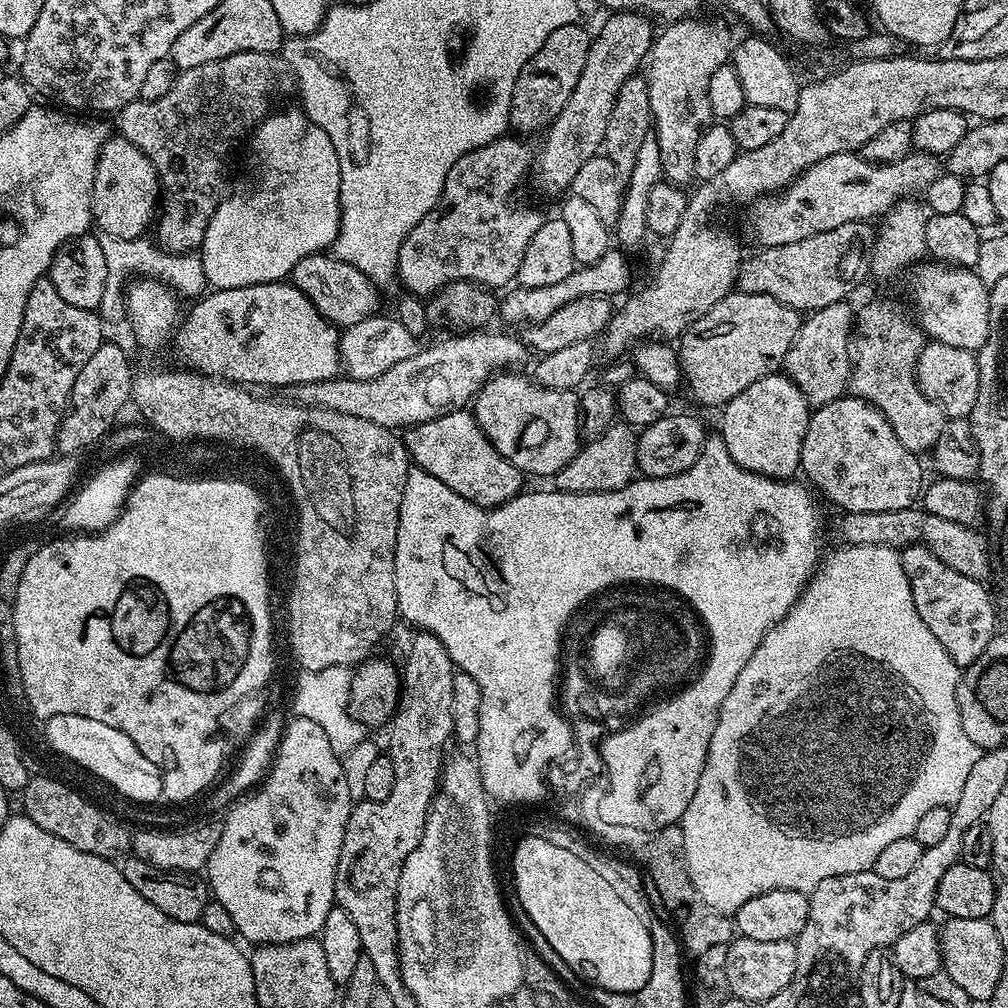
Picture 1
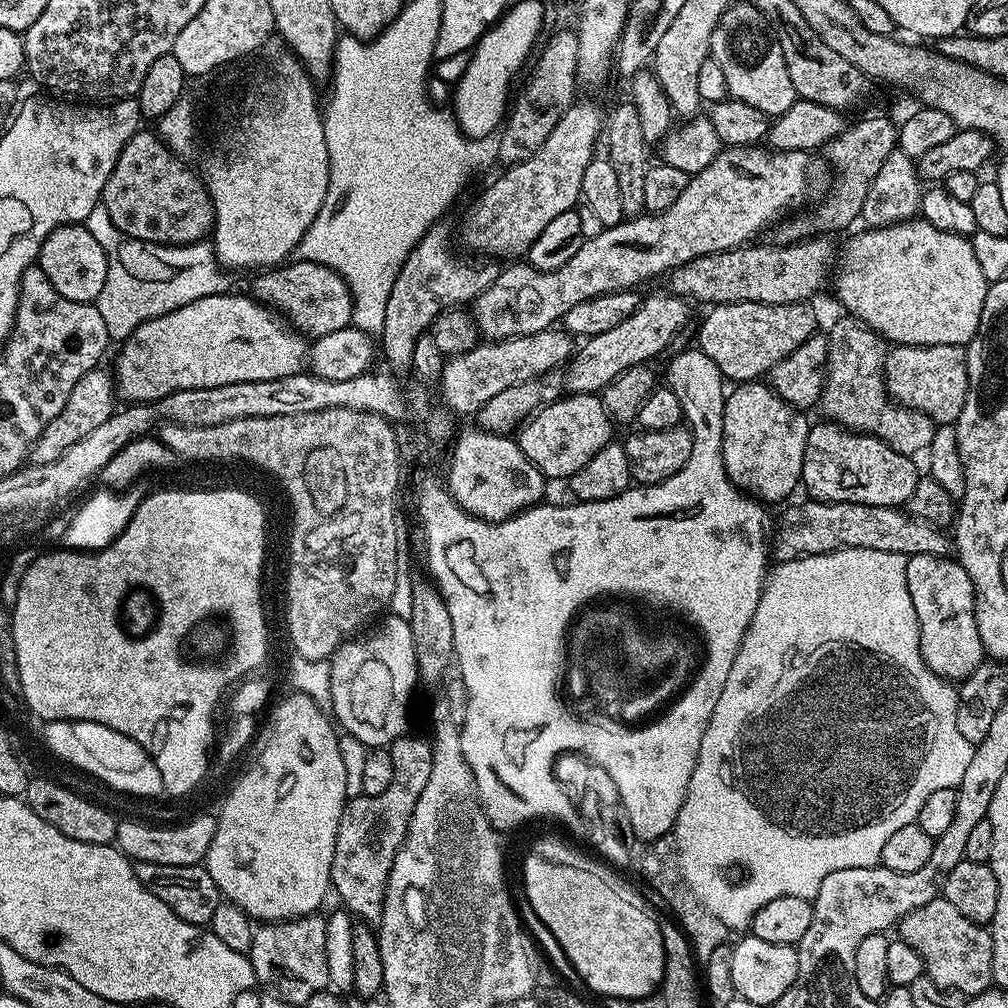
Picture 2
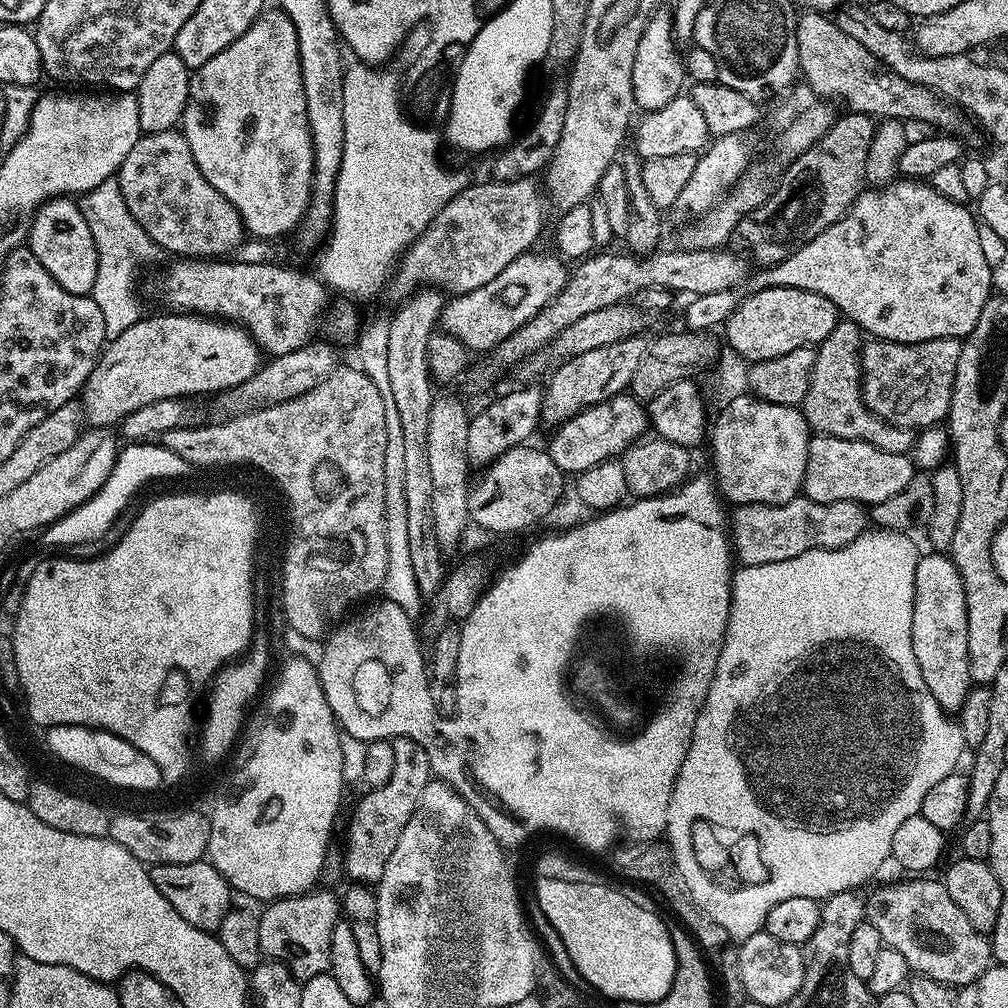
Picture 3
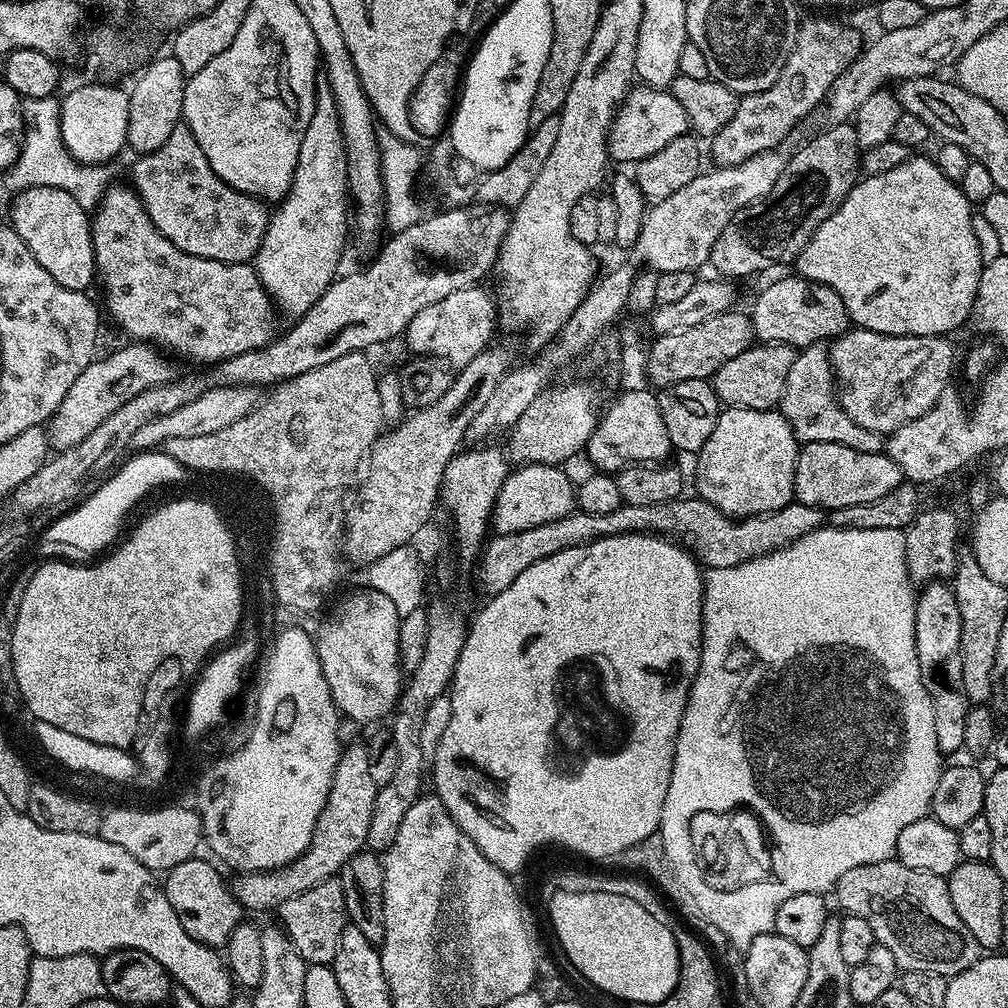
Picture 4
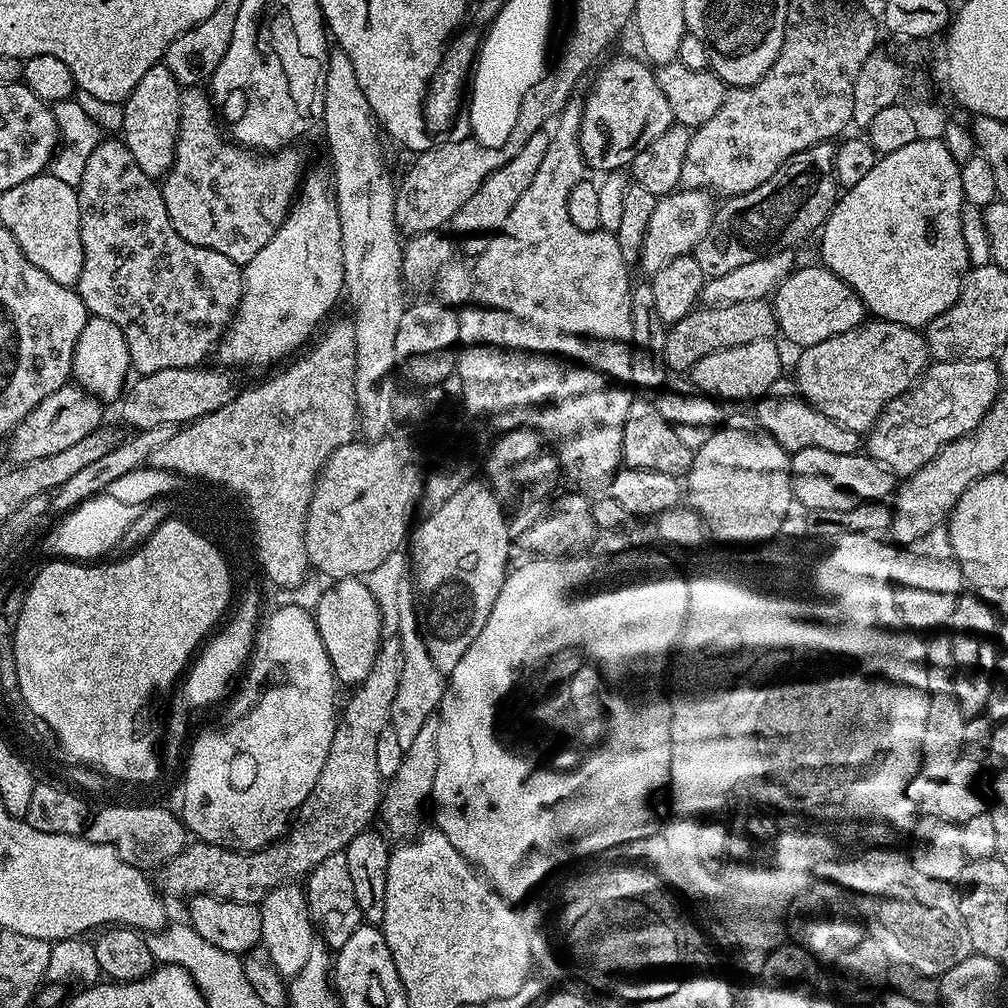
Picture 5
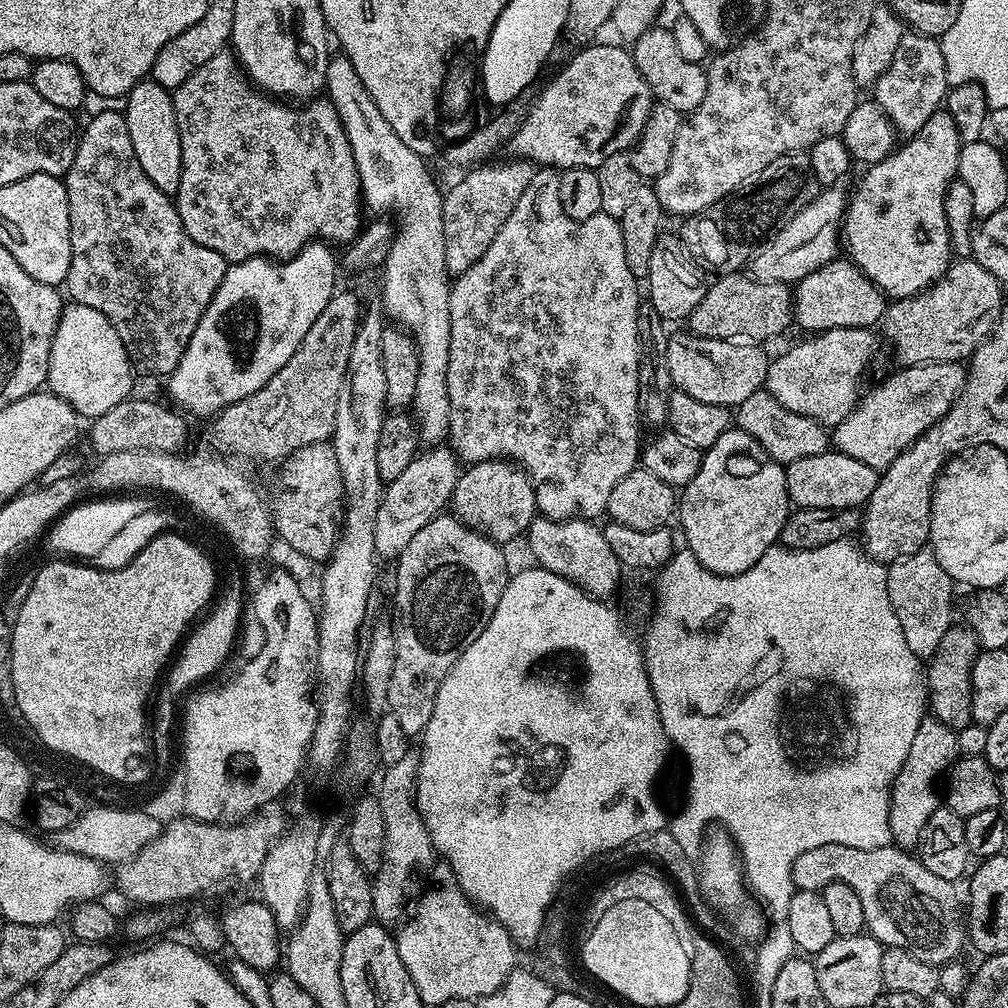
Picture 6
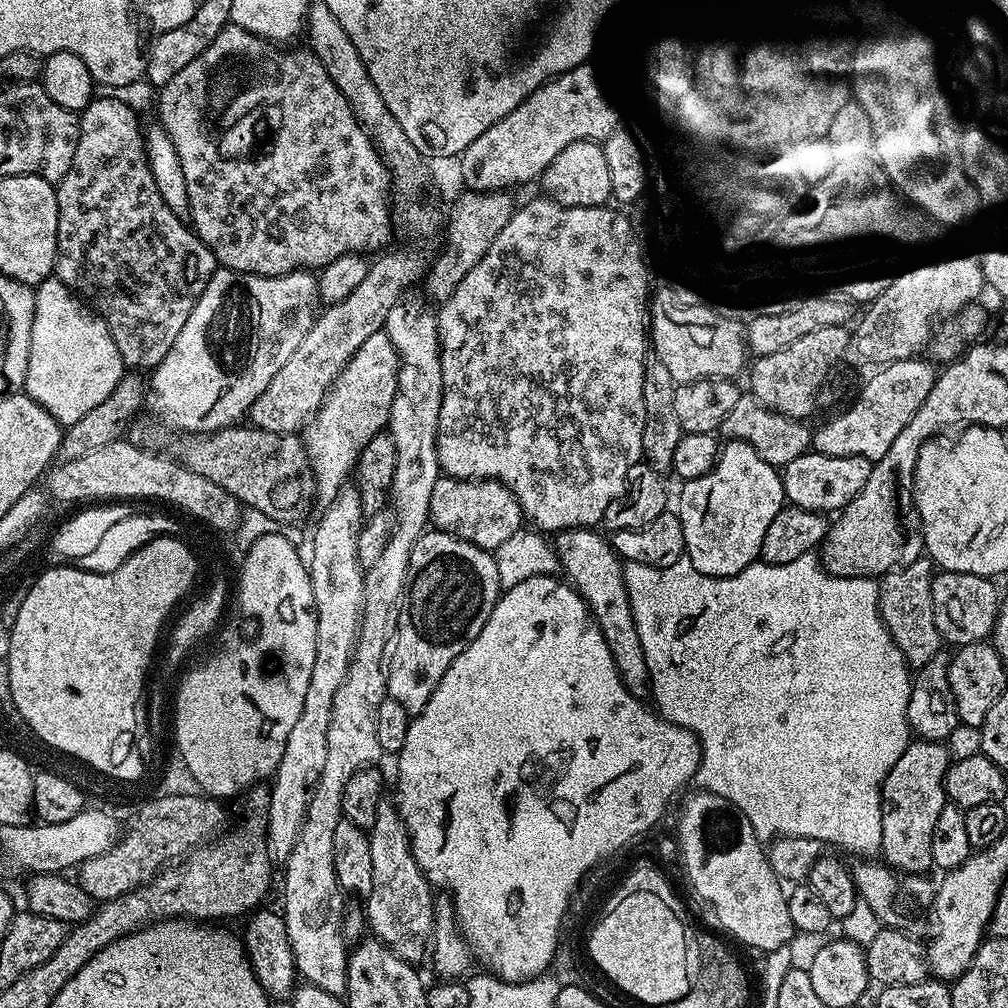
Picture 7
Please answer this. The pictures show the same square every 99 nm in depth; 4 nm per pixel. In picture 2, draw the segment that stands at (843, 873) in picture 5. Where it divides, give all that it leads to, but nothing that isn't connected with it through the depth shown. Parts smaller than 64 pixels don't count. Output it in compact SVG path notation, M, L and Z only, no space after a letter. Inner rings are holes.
M943 898L926 902L918 910L906 914L898 925L899 939L904 940L924 959L924 971L940 988L957 988L966 998L987 992L993 987L992 967L994 966L994 946L992 933L985 925L976 924L970 918L958 914L955 906Z

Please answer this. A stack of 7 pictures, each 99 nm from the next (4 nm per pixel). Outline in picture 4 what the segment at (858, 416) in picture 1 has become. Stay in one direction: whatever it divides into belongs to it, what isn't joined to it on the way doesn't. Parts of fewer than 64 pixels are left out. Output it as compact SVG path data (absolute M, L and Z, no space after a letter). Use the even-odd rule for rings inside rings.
M810 442L801 447L800 457L796 459L794 496L799 503L811 508L831 510L858 506L858 502L874 502L874 498L883 498L901 483L902 477L898 466L884 452L866 454L862 450L850 450L850 446L838 446L838 442Z

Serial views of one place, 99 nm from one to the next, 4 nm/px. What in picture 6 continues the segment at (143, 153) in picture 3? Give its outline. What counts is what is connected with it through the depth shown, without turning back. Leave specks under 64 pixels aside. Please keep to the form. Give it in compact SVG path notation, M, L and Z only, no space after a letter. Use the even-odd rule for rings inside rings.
M225 50L214 54L214 58L210 58L210 62L206 62L206 66L194 70L194 74L190 78L186 78L186 82L182 82L182 86L175 88L172 92L172 101L178 122L178 134L182 142L182 182L178 182L174 203L186 234L190 234L190 238L194 238L194 242L222 254L222 258L226 262L257 258L271 258L277 262L283 262L291 256L298 255L307 244L311 244L315 240L344 246L356 239L362 228L362 221L360 222L360 208L362 209L360 176L354 166L354 154L350 150L346 130L338 118L336 107L329 104L327 99L316 98L305 103L308 104L305 108L291 108L288 105L291 103L281 102L259 90L254 90L235 55L231 51Z

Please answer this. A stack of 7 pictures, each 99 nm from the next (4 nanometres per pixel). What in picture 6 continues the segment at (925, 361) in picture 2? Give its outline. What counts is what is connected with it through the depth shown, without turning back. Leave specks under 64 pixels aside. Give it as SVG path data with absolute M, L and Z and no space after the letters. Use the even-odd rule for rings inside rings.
M835 328L809 335L808 340L788 348L768 365L764 388L786 410L814 418L825 426L842 423L862 399L860 383L864 371L876 356L876 336L872 328Z

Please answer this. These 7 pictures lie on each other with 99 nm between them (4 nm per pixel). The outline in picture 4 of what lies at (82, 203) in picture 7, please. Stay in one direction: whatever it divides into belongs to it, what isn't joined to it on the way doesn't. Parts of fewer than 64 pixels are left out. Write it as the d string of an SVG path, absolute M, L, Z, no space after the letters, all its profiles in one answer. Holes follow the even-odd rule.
M116 182L105 190L91 213L90 223L98 284L104 287L103 307L106 312L108 307L109 314L128 338L151 346L161 344L160 348L169 348L173 357L185 356L188 360L198 360L203 366L215 366L221 360L246 351L258 351L272 343L278 332L277 313L255 267L251 263L227 264L198 258L186 254L186 250L178 250L178 246L154 226L135 187L122 183Z

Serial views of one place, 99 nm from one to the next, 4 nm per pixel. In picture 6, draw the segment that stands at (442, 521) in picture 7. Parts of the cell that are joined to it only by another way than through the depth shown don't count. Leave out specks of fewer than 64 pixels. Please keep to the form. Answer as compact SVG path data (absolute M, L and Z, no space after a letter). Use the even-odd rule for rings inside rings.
M487 460L467 465L454 486L451 511L456 519L489 536L501 546L525 535L538 515L536 486L523 468L506 460Z

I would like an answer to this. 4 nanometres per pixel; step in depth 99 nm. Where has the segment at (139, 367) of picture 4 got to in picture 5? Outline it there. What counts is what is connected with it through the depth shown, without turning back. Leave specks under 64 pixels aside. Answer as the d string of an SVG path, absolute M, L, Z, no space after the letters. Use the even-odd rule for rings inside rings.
M75 383L62 385L54 390L54 394L42 398L42 402L34 406L34 410L30 410L30 414L26 414L26 418L22 418L22 422L12 429L10 441L12 440L12 456L16 459L13 461L22 465L34 462L34 458L46 458L46 454L58 454L58 450L74 446L74 442L79 442L86 438L86 434L101 427L103 420L100 419L104 412L100 408L103 408L101 401Z

